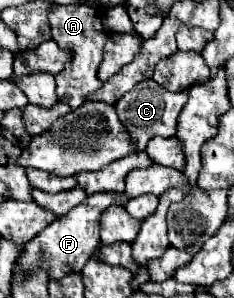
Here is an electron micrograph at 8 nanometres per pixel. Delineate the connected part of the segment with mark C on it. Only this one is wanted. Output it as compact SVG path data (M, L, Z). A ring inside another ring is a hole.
M154 80L140 82L138 86L128 90L120 98L120 102L116 104L116 114L120 116L120 122L124 124L124 128L128 128L128 134L132 136L132 142L136 144L136 152L142 152L146 148L148 140L154 136L162 136L162 138L176 136L178 116L184 108L186 100L188 100L188 92L172 94L172 92L160 88L160 84L156 84Z

